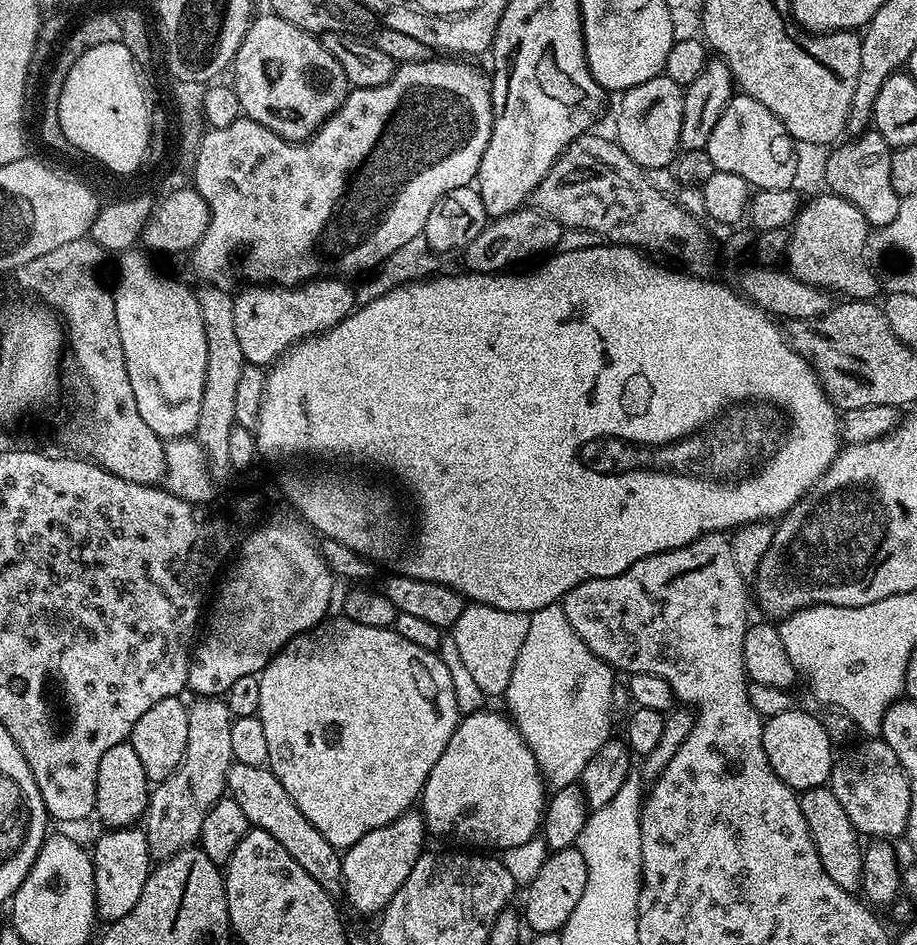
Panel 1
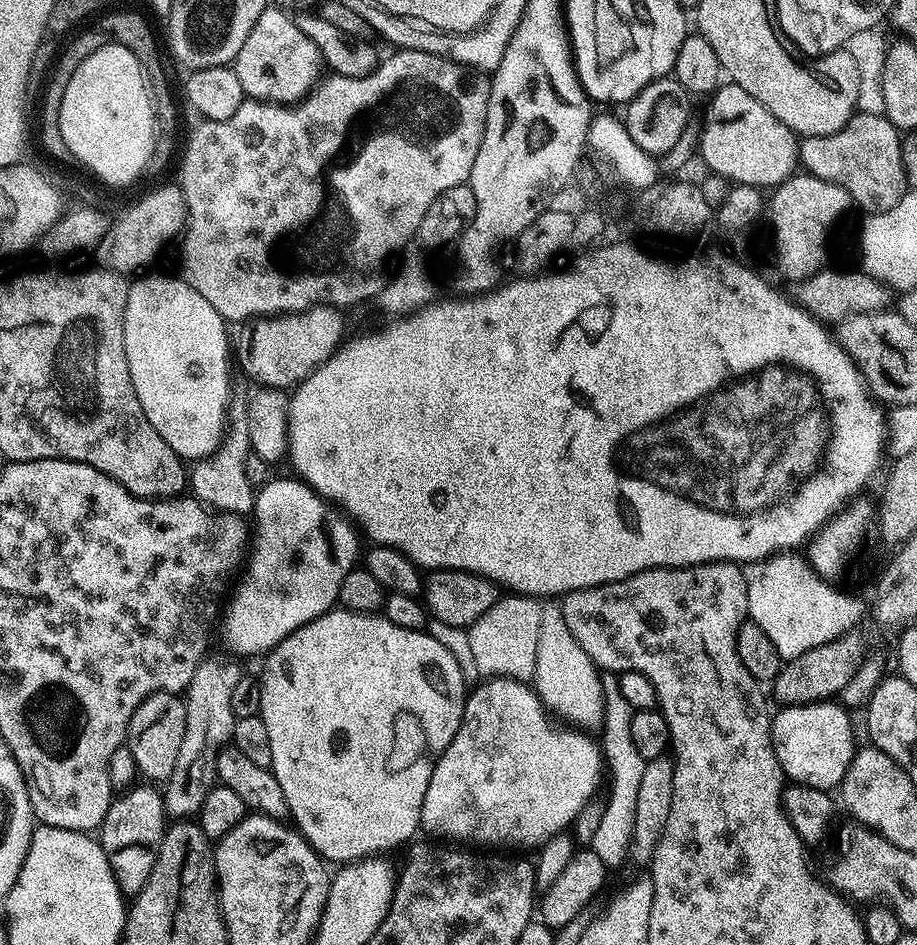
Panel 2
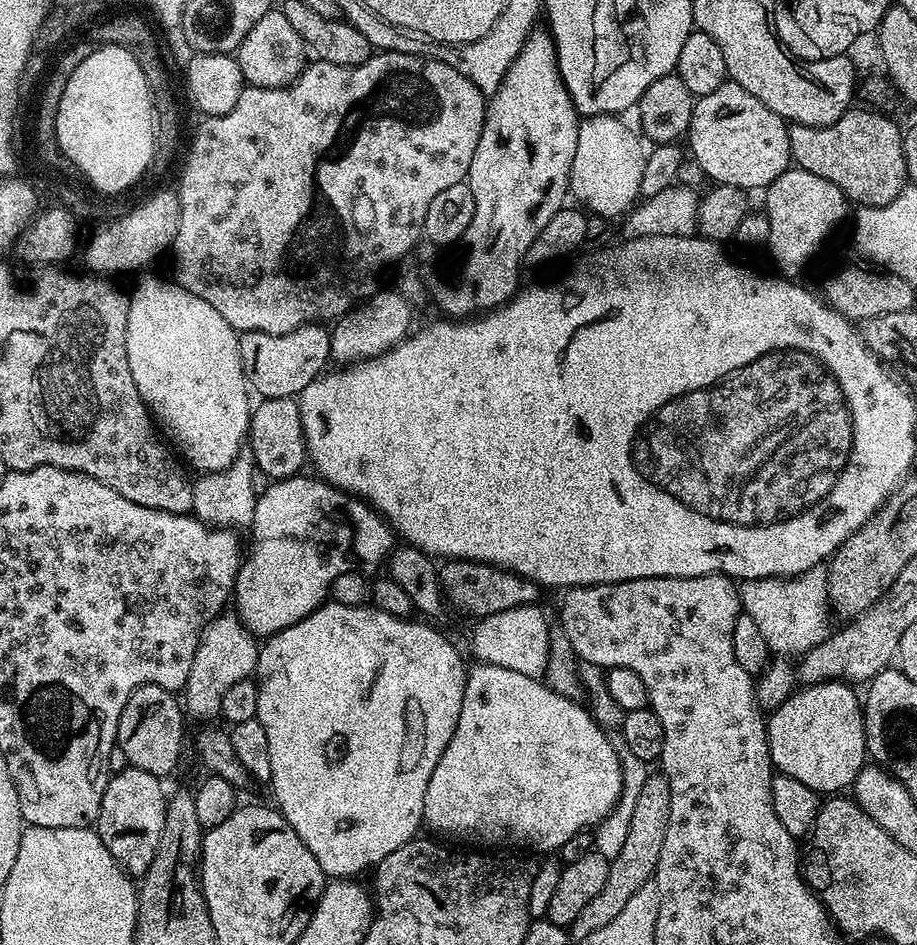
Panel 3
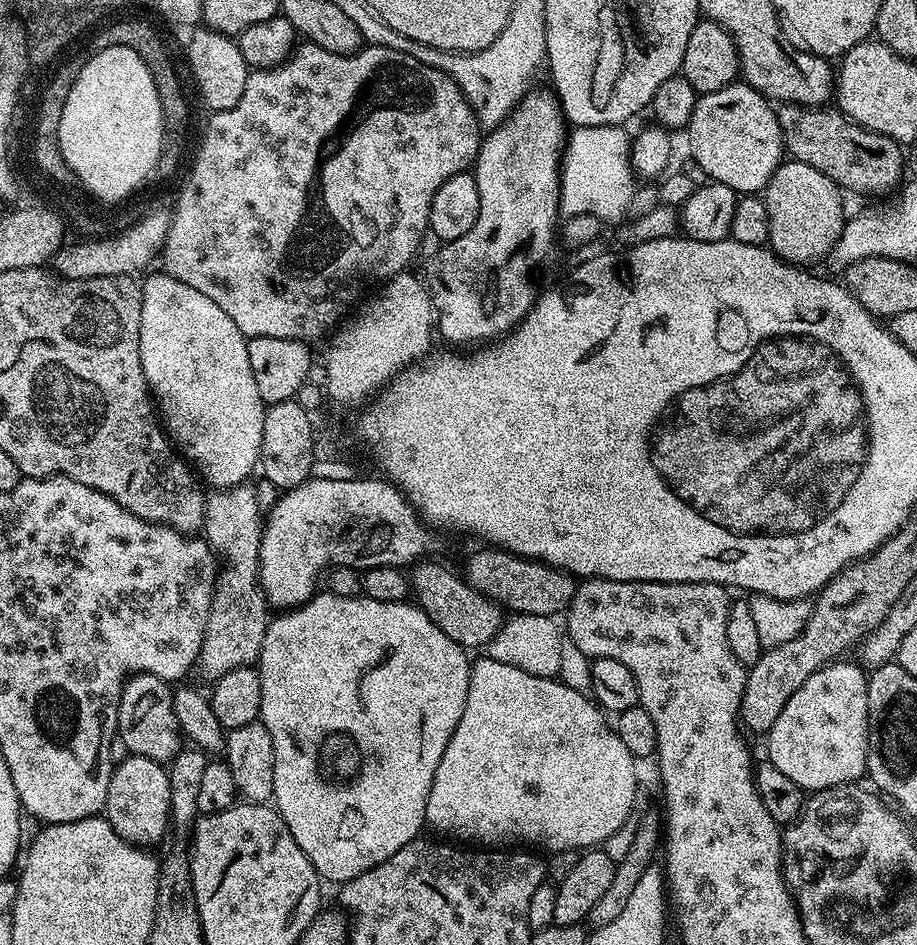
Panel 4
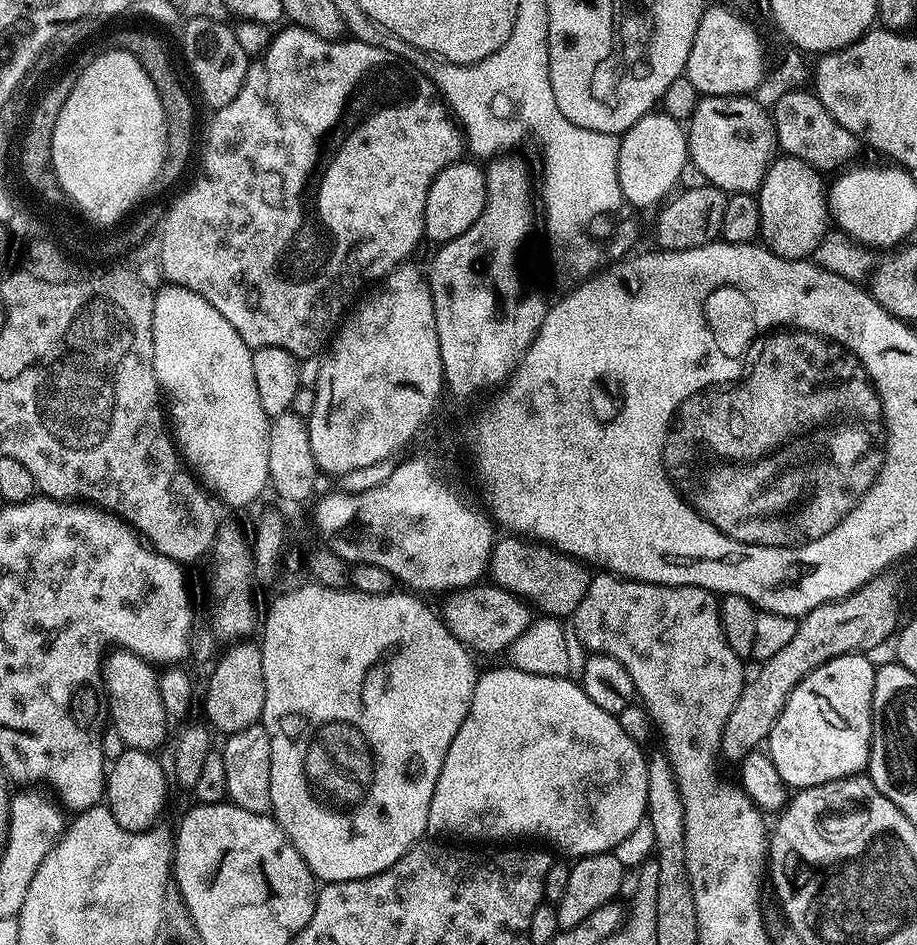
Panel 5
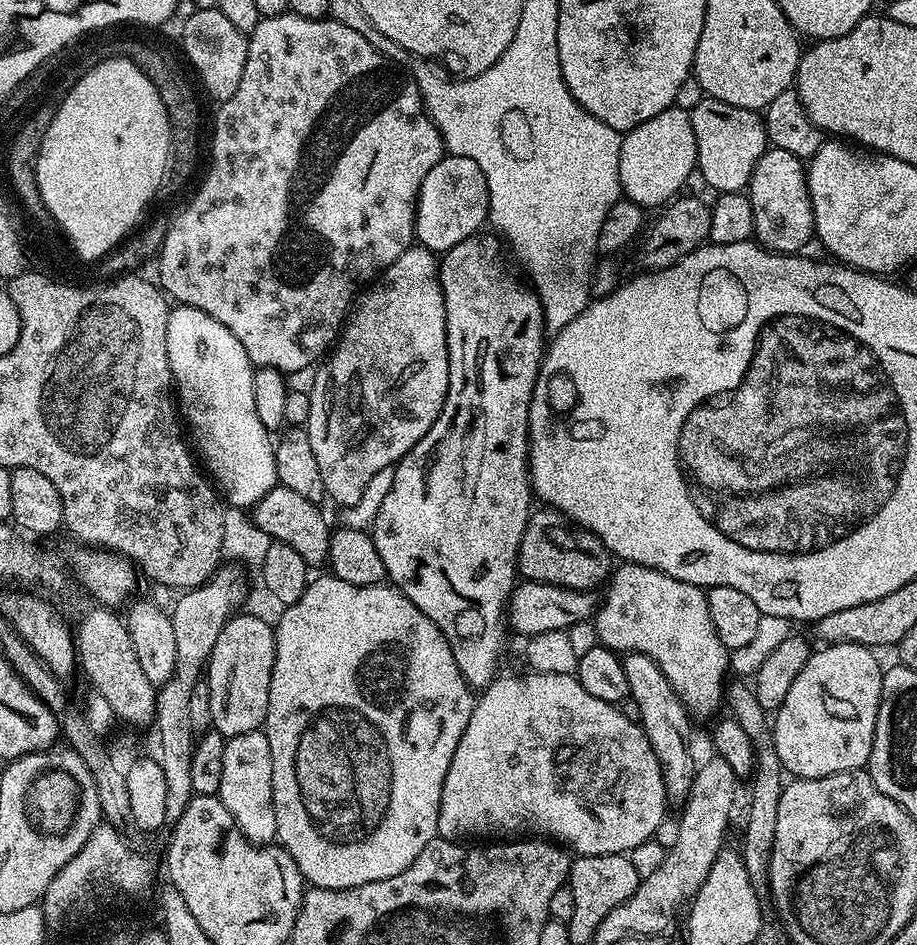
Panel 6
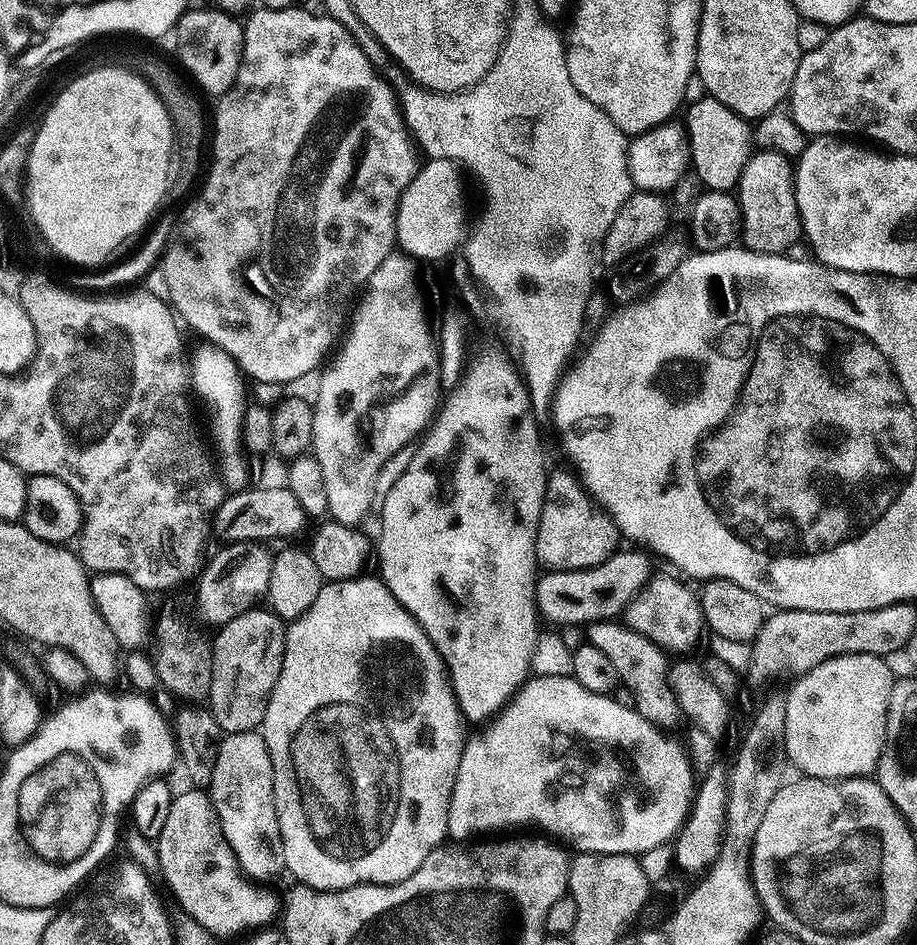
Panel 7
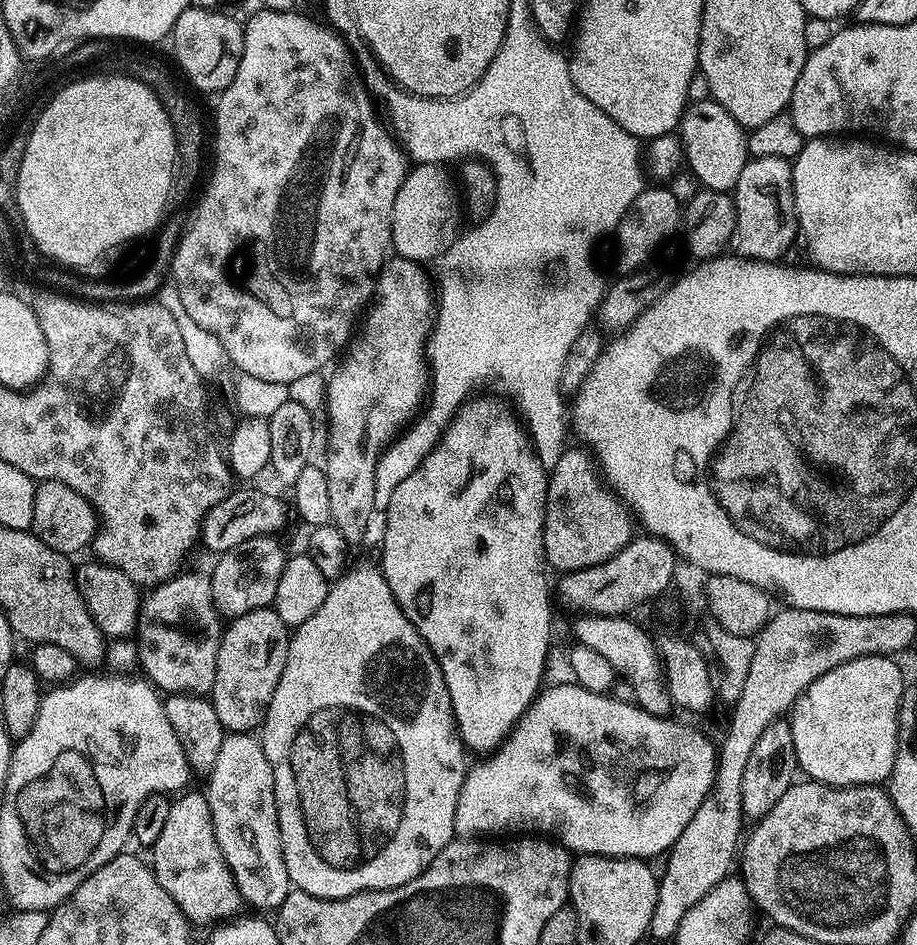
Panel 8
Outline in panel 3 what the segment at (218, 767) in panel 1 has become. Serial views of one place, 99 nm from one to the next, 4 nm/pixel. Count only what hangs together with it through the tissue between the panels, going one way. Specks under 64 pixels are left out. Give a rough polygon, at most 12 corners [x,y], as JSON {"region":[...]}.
{"region":[[239,615],[208,621],[182,689],[189,717],[220,716],[256,671],[258,640]]}

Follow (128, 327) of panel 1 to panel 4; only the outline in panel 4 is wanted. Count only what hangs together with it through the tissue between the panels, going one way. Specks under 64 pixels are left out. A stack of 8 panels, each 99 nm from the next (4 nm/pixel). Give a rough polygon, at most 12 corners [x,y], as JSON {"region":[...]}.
{"region":[[143,277],[163,427],[213,489],[260,463],[248,340],[194,286]]}

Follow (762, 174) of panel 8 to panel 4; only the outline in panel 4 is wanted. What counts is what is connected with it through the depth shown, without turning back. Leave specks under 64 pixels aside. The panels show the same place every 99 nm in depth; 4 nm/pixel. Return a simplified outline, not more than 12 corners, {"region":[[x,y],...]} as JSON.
{"region":[[791,158],[762,193],[768,244],[823,261],[846,223],[840,185]]}

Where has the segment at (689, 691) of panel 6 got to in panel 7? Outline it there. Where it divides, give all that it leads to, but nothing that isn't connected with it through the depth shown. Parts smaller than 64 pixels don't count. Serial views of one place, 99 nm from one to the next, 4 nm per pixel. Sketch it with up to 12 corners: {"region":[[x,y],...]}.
{"region":[[653,575],[623,623],[669,654],[705,635],[700,597]]}

